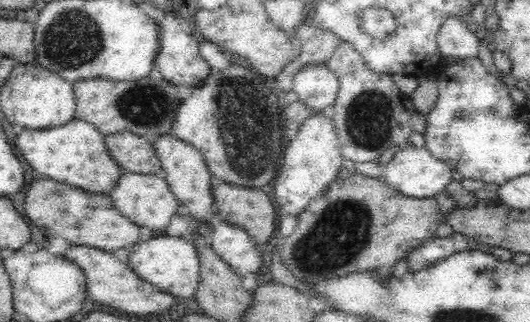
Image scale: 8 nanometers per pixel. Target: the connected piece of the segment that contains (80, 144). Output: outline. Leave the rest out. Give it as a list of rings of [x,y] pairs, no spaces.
[[[74,119],[67,125],[44,130],[17,132],[16,148],[25,161],[43,177],[69,184],[97,195],[109,195],[117,187],[124,170],[111,157],[106,136],[90,122]]]

